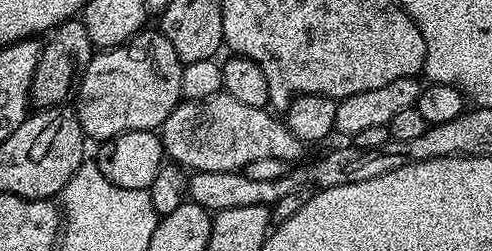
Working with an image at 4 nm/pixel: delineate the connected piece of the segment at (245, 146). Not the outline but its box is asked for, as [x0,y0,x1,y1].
[161,91,305,171]

